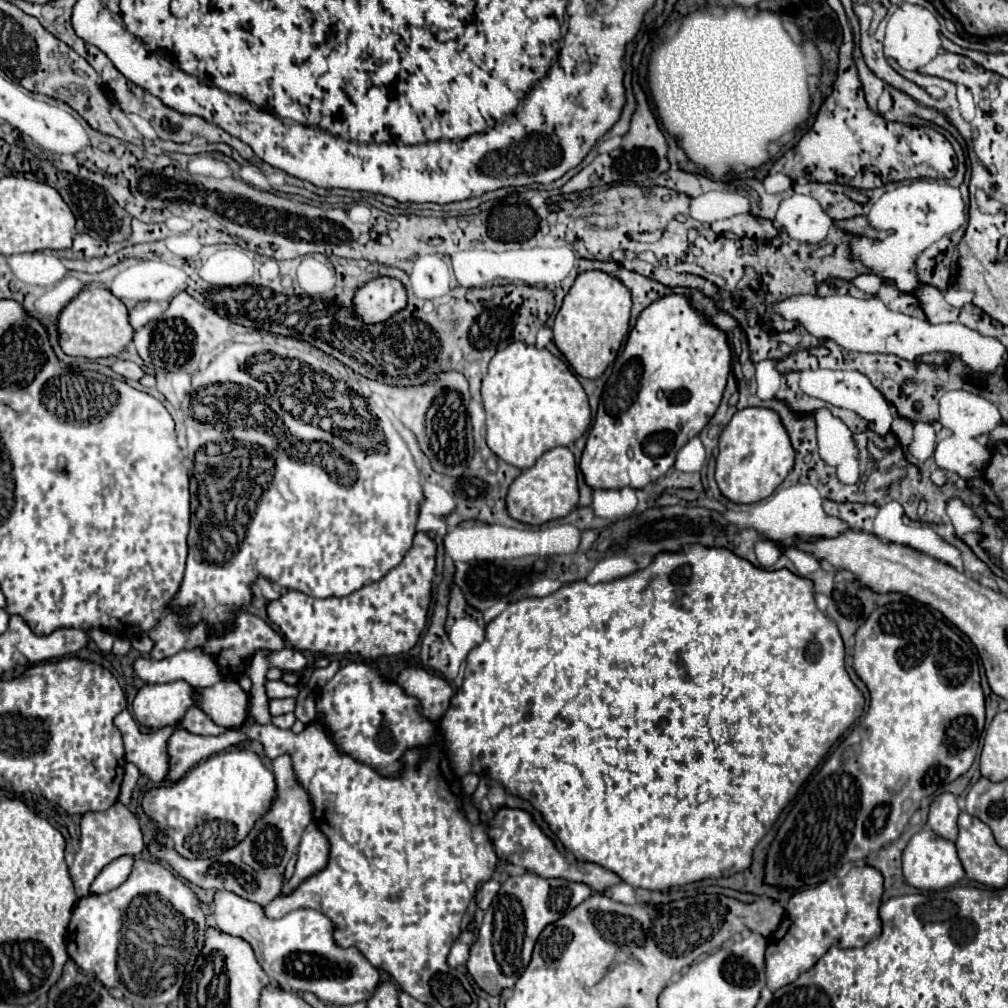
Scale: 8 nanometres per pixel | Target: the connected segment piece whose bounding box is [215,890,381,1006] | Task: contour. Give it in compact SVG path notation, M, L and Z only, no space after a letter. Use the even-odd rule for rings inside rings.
M215 890L215 920L217 920L219 930L247 940L253 946L255 956L257 956L261 968L265 970L265 974L283 988L289 988L295 992L297 990L311 992L323 1002L341 1006L341 1004L355 1004L355 1002L369 1000L381 982L379 970L357 948L341 948L335 942L335 938L333 938L335 924L317 910L295 910L295 912L285 914L279 920L271 920L265 916L265 912L259 904L245 900L229 890Z

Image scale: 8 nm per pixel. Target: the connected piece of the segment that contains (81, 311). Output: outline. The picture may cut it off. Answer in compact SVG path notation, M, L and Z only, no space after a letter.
M105 288L81 292L63 308L59 316L59 344L69 356L85 356L91 360L103 356L119 356L133 340L133 332L135 330L129 324L125 304Z

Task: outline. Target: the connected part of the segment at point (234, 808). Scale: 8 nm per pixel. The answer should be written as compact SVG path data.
M251 750L221 752L197 764L179 782L153 788L143 798L143 810L171 836L181 856L213 858L237 846L253 824L269 812L277 796L275 776Z

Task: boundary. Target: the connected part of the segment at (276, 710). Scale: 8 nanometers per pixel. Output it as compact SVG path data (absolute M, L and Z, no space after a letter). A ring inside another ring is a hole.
M293 698L271 700L271 702L269 702L269 710L271 710L271 716L279 716L279 714L293 712L293 710L295 710L295 700L293 700Z

